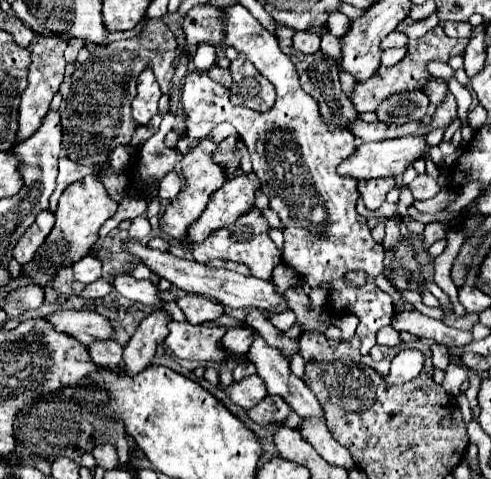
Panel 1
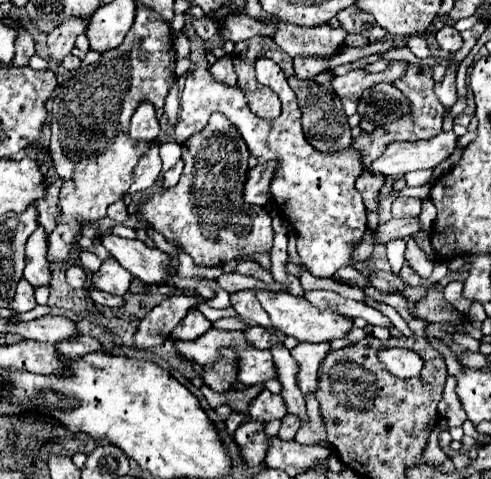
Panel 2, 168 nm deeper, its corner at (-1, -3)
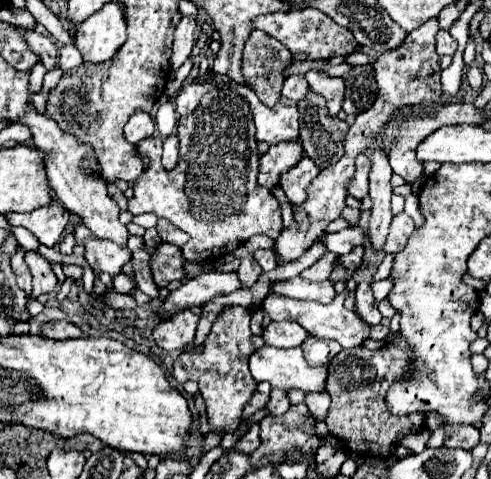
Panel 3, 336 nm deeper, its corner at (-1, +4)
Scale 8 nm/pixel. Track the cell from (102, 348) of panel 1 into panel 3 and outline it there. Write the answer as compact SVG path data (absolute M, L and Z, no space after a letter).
M56 319L56 321L48 321L40 327L42 335L48 337L48 339L74 339L74 337L82 337L84 333L72 325L70 321L66 319Z

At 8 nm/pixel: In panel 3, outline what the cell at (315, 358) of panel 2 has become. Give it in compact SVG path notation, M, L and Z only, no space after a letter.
M310 393L310 395L306 395L304 403L308 405L308 411L316 421L324 421L328 407L330 407L330 395L328 393Z

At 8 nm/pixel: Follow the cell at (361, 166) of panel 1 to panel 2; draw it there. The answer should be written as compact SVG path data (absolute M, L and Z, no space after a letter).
M440 132L424 142L390 142L380 158L368 164L368 172L396 180L412 170L434 168L454 152L456 140L454 132Z

